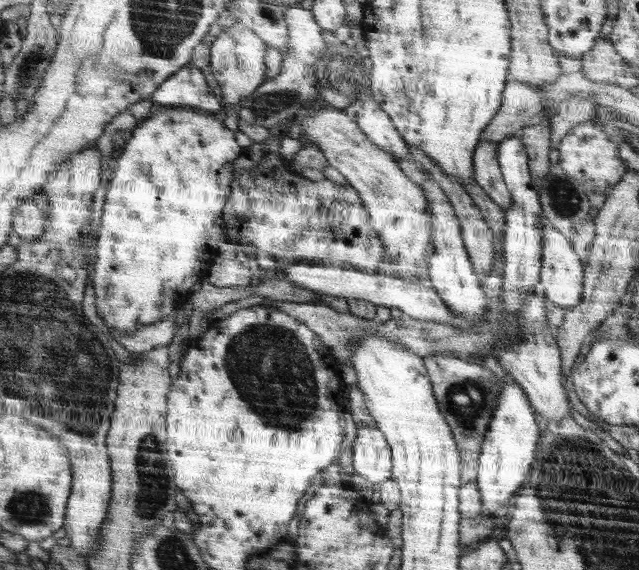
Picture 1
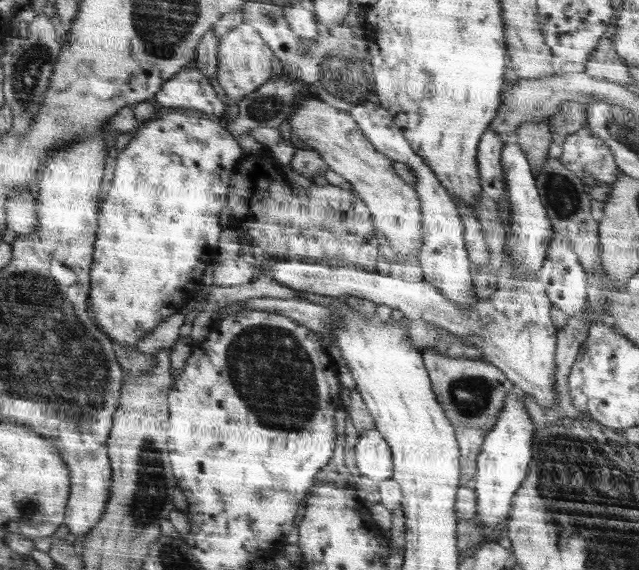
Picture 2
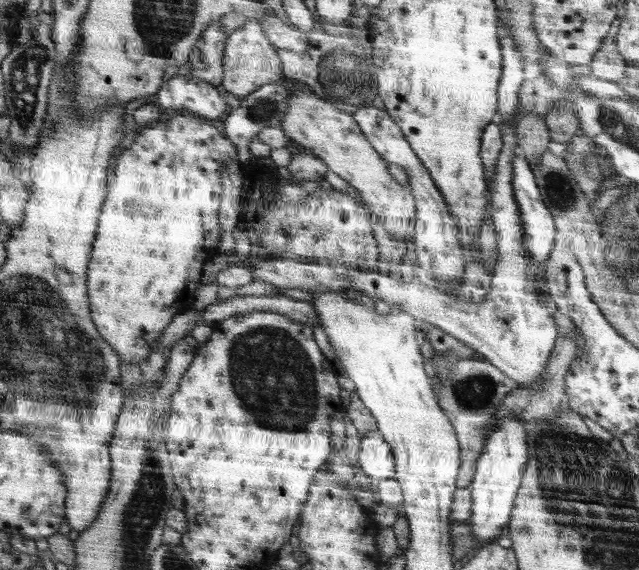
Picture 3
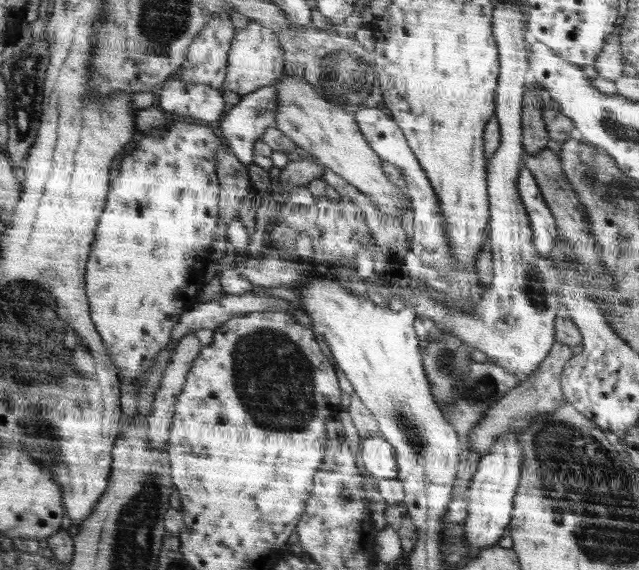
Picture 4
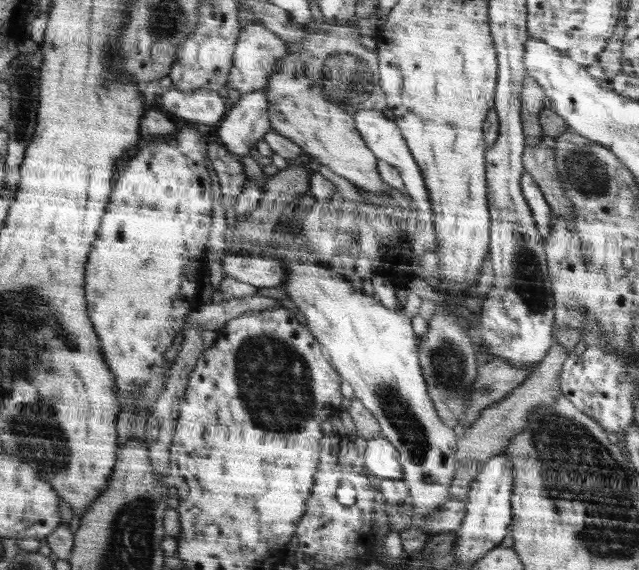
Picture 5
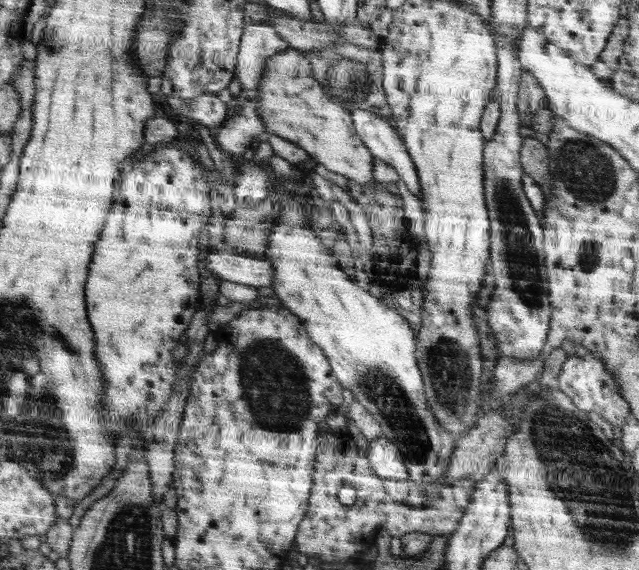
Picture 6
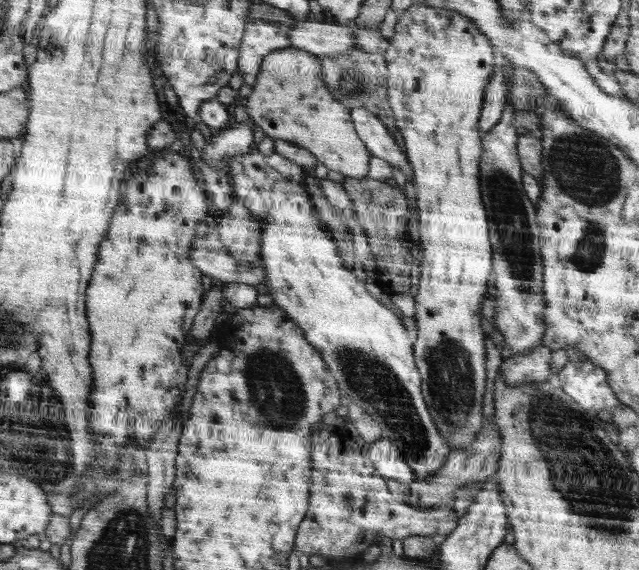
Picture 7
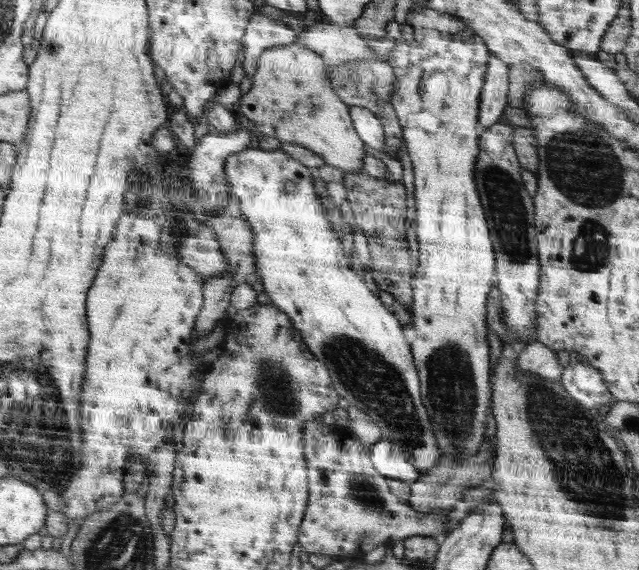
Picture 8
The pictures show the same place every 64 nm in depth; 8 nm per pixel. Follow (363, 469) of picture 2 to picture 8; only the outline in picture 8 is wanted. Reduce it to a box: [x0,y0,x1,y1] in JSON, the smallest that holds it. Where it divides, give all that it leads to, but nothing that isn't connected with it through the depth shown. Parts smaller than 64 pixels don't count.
[371,438,421,485]

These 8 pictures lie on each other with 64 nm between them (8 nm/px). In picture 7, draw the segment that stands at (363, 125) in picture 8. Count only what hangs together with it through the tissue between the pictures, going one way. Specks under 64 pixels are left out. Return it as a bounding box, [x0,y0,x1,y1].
[353,108,413,182]

